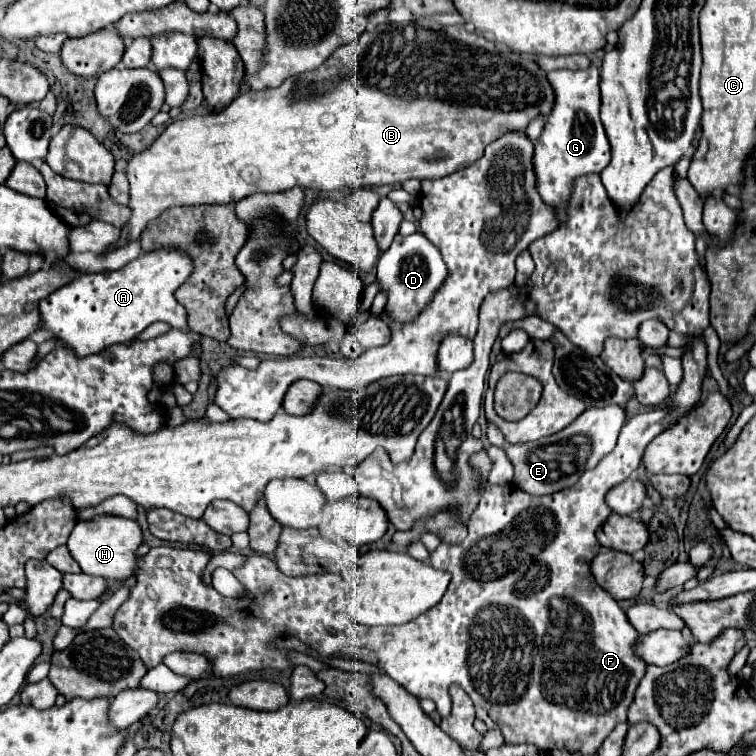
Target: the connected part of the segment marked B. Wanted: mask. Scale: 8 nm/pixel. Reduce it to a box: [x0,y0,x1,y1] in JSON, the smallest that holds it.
[122,19,554,241]

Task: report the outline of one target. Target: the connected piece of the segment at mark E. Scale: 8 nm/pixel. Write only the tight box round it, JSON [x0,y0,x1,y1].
[486,405,626,495]

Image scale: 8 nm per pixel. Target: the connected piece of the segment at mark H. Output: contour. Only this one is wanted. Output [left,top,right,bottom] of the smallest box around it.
[68,515,142,581]

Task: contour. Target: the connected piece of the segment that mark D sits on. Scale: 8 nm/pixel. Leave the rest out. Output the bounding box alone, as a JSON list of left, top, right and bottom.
[376,233,450,325]

